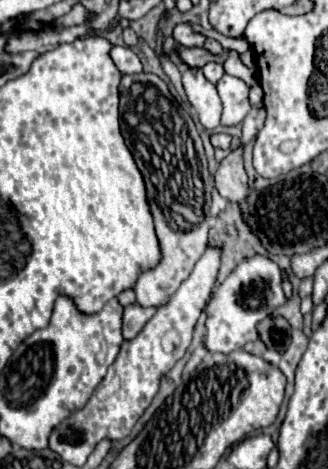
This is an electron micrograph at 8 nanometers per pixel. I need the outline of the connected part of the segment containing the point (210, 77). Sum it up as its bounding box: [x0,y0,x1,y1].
[200,62,224,84]

